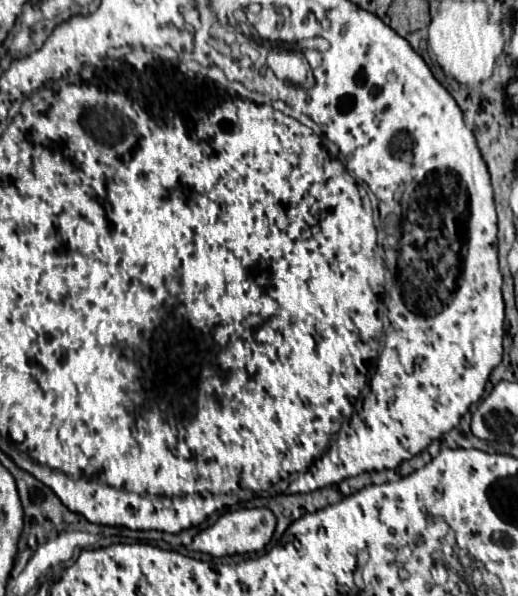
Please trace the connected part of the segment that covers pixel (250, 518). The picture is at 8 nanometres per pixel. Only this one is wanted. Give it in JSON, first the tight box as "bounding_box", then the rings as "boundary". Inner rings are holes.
{"bounding_box":[191,507,275,557],"boundary":[[[261,507],[261,509],[237,509],[237,511],[223,513],[213,525],[199,531],[193,537],[191,549],[201,551],[201,553],[209,553],[213,557],[253,553],[253,551],[261,551],[271,541],[273,531],[275,531],[275,517],[269,509],[265,509],[265,507]]]}

